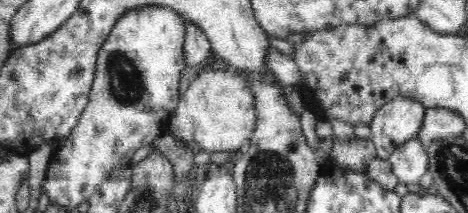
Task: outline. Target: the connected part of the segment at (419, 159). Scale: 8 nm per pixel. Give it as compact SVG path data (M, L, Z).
M417 136L396 148L388 161L394 175L405 185L418 183L429 170L427 149Z

